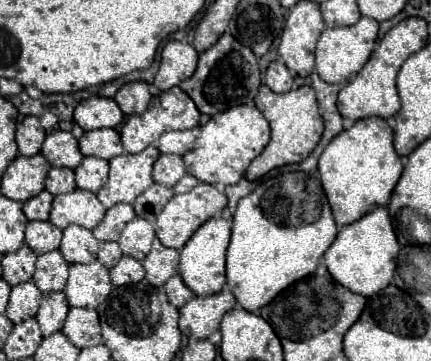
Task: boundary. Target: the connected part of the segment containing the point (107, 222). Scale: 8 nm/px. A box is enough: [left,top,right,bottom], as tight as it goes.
[94,205,136,249]

